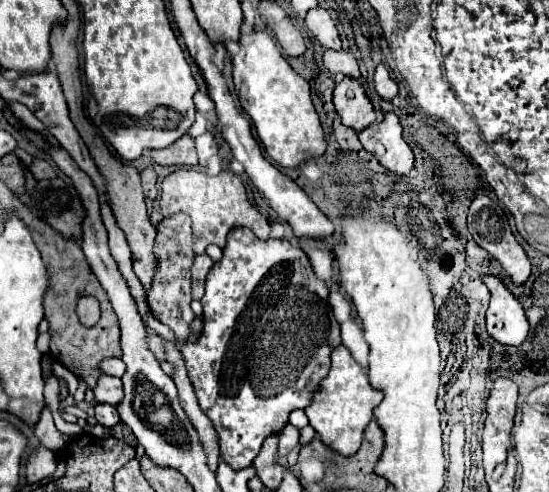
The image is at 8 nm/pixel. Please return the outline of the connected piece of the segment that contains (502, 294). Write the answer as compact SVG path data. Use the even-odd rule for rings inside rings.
M487 275L483 277L483 283L491 291L491 303L487 309L489 335L503 345L519 347L529 335L529 321L521 303L497 277Z

